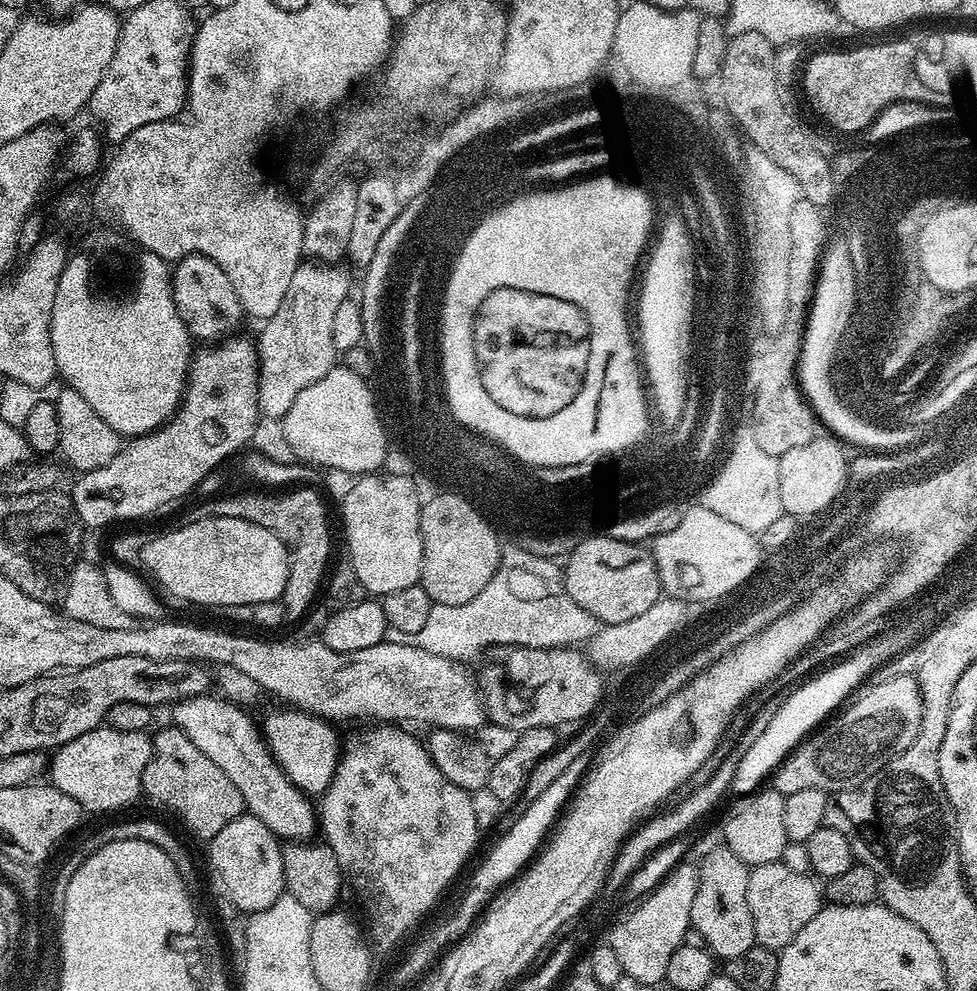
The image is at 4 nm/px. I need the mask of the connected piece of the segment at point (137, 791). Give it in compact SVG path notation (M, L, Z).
M101 726L66 742L51 753L46 772L52 787L70 794L85 813L116 812L141 799L142 774L152 757L148 732L119 732Z

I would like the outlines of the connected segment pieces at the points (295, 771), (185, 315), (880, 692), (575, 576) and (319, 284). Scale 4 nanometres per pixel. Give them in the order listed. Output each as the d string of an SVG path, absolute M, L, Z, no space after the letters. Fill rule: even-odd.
M291 706L285 712L272 712L262 720L262 735L272 752L276 765L280 767L291 784L309 797L319 797L330 786L332 775L340 761L342 736L336 733L337 725L321 718L301 712Z
M196 252L193 256L183 256L175 261L170 275L174 306L182 322L188 327L189 337L193 341L220 342L237 331L235 328L239 326L240 319L245 319L246 313L240 305L238 294L234 294L234 285L230 283L230 278L226 278L222 266L218 266L201 252Z
M915 675L869 683L843 711L789 752L771 777L771 787L784 796L811 788L829 794L860 788L878 766L907 751L918 730L922 730L922 694Z
M585 536L562 564L566 594L601 625L630 622L662 598L656 563L643 543L608 536Z
M304 262L290 278L286 298L278 306L278 314L263 321L264 333L258 339L259 372L257 374L257 406L259 415L283 421L294 398L337 363L334 344L318 344L318 330L330 330L330 280L326 266L319 262Z

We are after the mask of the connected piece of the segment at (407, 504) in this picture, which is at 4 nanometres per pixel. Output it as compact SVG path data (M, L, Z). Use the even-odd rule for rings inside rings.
M376 474L372 480L361 476L355 484L344 496L344 536L348 539L347 559L358 574L358 582L362 582L365 593L383 598L386 594L394 594L394 590L406 590L406 586L419 584L422 530L416 527L416 498L412 488L405 480L389 479L385 474Z

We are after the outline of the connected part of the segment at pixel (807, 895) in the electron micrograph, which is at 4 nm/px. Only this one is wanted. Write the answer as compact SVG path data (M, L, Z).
M781 860L755 865L748 873L746 882L746 902L750 902L750 914L754 917L756 943L761 948L768 948L779 953L790 942L794 934L814 918L822 907L822 888L809 874L797 874Z

